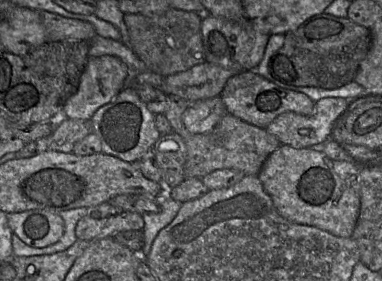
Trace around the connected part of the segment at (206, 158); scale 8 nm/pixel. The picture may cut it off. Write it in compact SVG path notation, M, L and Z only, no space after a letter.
M168 95L168 109L164 114L172 126L172 131L178 134L186 145L185 178L203 178L220 169L234 169L245 175L258 175L268 156L281 146L280 141L265 128L251 125L228 113L209 132L192 134L185 128L182 120L183 113L190 103L193 102Z

